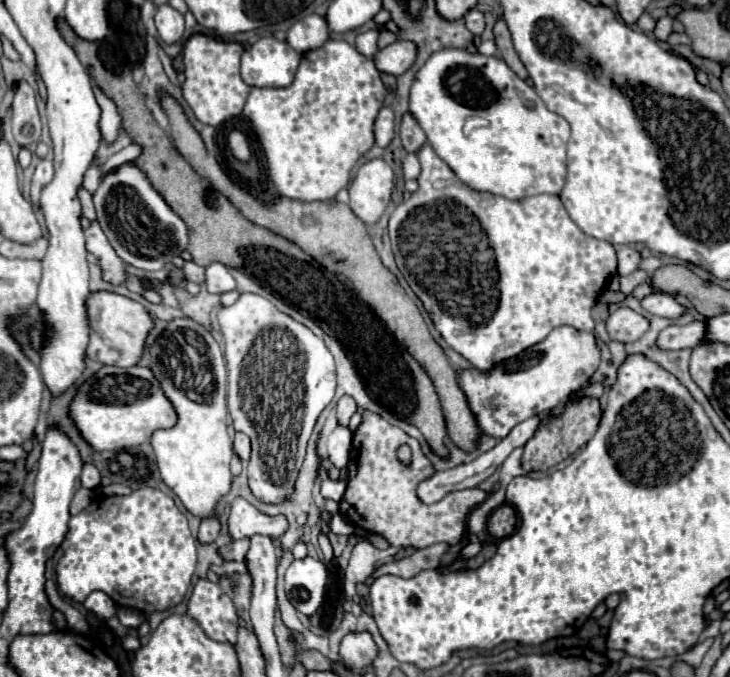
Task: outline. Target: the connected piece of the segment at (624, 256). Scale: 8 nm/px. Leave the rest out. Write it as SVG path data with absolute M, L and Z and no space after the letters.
M615 245L615 251L617 251L617 275L619 277L625 277L629 273L633 273L641 261L641 255L629 247L629 245Z

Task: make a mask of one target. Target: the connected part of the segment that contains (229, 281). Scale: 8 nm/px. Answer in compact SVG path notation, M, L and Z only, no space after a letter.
M211 263L205 269L205 285L209 293L225 293L225 291L235 289L235 279L225 265Z

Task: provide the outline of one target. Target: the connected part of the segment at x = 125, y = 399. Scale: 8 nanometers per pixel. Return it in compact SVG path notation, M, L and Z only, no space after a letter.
M103 365L91 379L87 379L75 393L69 415L81 437L95 449L127 449L149 441L153 431L167 429L177 423L177 413L171 401L161 391L159 381L149 367L113 367Z

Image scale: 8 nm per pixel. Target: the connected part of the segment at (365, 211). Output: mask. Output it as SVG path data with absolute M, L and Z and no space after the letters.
M383 159L363 163L349 185L349 207L365 223L373 225L383 215L393 193L393 169Z

